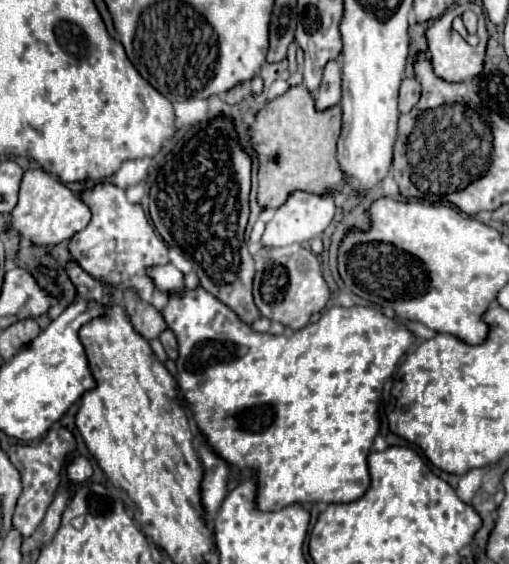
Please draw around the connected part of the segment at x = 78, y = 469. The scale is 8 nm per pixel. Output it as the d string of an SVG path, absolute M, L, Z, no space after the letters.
M75 456L67 466L67 480L71 480L71 484L77 484L77 480L89 480L91 474L91 462L85 456Z

